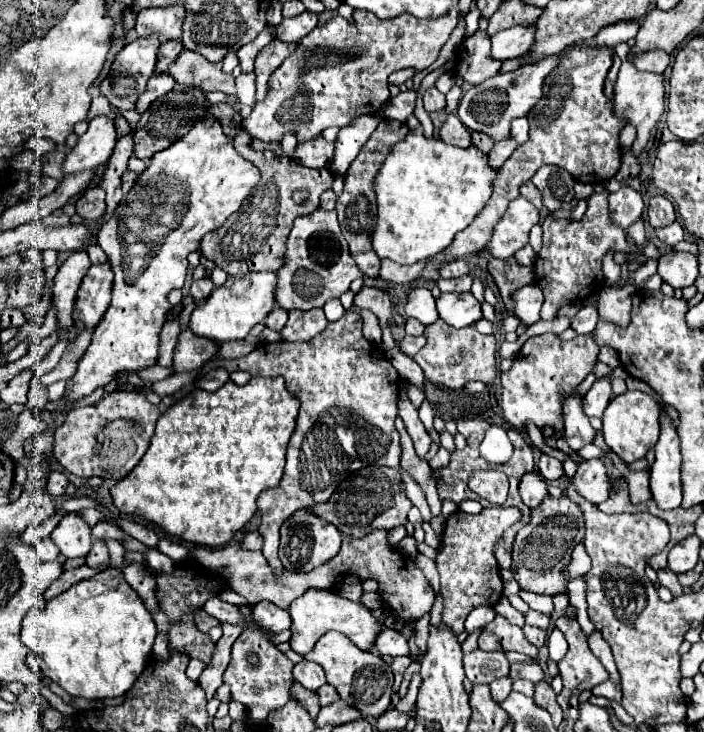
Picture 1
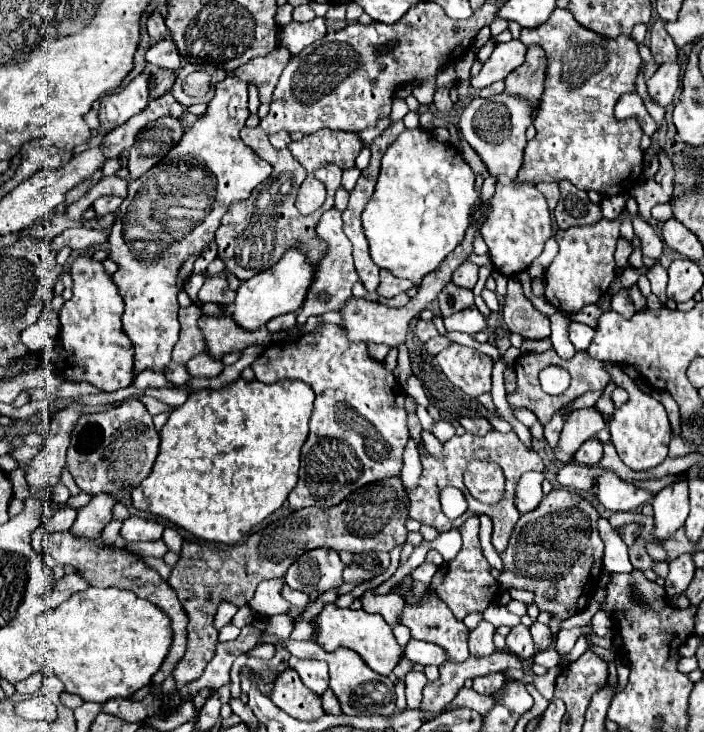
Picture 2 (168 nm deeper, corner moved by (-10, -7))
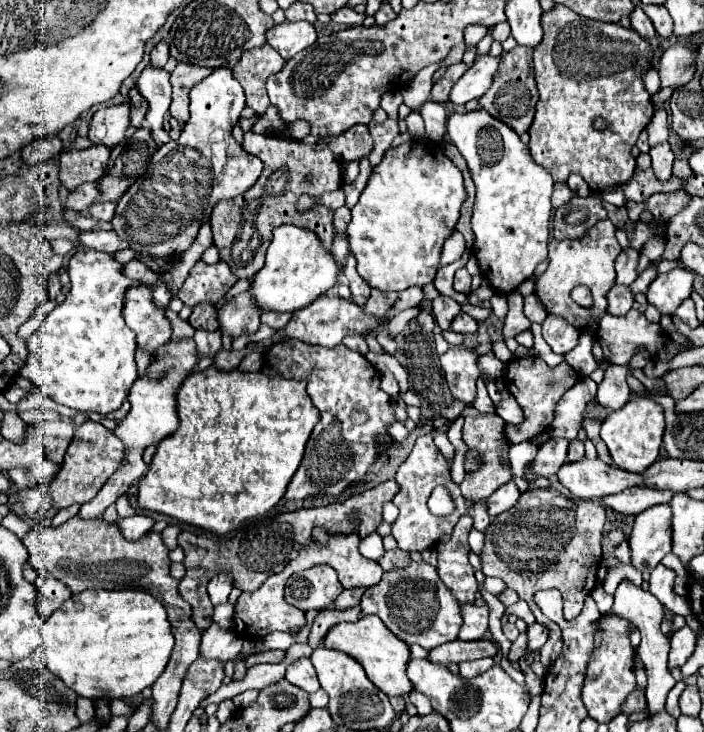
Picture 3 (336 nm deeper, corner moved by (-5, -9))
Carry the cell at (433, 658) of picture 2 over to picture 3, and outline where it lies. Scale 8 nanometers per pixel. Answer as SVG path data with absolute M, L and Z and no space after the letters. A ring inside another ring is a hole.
M482 640L482 642L448 642L442 644L438 648L432 648L426 656L426 660L434 662L434 664L442 664L448 666L452 662L460 664L460 662L468 662L468 660L478 660L478 658L486 658L486 656L494 656L498 652L496 644L492 640Z

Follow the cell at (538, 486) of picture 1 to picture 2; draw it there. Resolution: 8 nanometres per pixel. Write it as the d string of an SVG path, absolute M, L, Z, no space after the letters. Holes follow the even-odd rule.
M527 472L521 476L517 488L515 488L515 506L517 510L531 512L533 508L539 506L543 492L541 492L541 482L543 482L543 472Z

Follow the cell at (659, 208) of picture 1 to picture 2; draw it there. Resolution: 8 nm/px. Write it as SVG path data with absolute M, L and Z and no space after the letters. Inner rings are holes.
M665 150L659 152L659 170L644 184L635 184L630 195L639 206L639 216L643 220L651 218L651 208L655 204L669 203L675 188L675 166Z

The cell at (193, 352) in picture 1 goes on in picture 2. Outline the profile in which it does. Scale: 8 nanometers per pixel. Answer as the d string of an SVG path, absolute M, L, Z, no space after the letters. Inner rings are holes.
M229 314L201 316L199 326L205 336L207 352L215 360L221 360L225 352L239 352L251 344L263 344L269 336L265 326L257 328L255 332L243 332L243 328L239 328L239 324L235 324Z

